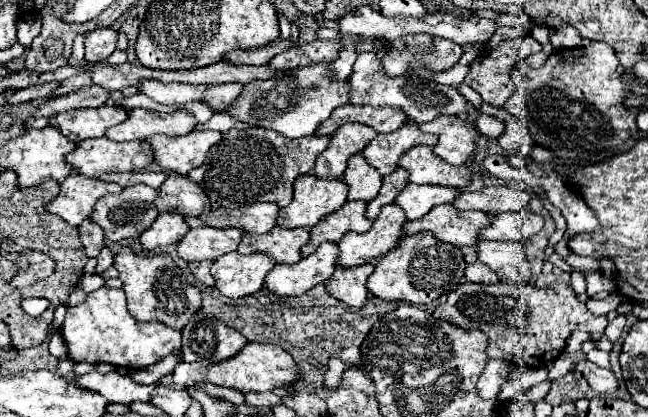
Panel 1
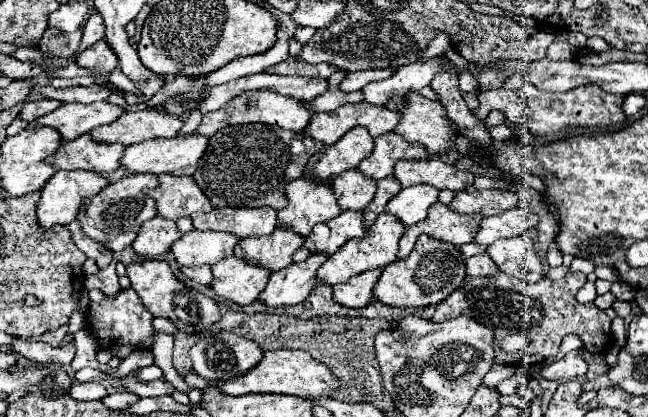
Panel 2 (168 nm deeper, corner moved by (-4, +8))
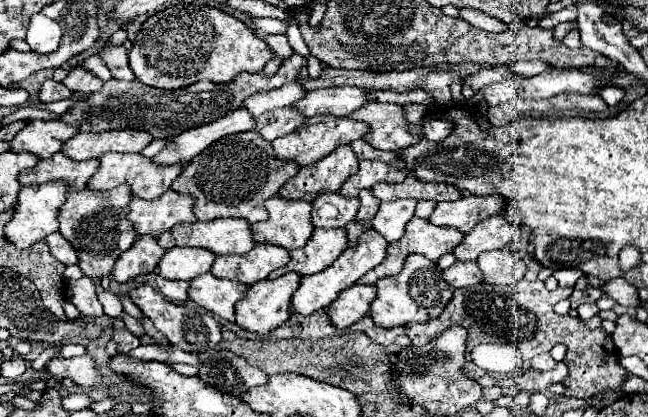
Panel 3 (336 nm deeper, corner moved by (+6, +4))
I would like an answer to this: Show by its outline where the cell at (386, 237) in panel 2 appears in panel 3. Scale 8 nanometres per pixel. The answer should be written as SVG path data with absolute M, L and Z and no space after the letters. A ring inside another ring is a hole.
M374 228L362 232L362 236L358 238L358 242L354 246L348 246L336 260L334 264L330 264L326 270L318 272L318 274L310 274L310 276L302 276L300 280L300 288L294 292L292 296L292 312L298 314L312 314L320 308L326 308L332 300L336 300L336 296L340 294L340 290L352 286L358 278L362 278L368 270L372 270L374 266L378 266L384 258L386 258L386 240L382 240L382 236L378 236L378 232L374 232Z

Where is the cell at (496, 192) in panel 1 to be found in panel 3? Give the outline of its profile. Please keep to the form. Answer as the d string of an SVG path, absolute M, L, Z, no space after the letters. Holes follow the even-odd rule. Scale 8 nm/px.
M466 196L456 202L438 202L436 210L428 218L436 226L454 226L462 232L470 232L478 222L500 214L506 202L502 196Z

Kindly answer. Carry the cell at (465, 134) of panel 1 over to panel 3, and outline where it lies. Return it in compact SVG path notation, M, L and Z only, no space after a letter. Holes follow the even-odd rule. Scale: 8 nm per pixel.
M364 104L350 116L370 124L370 134L366 134L364 140L378 150L402 150L414 146L416 140L422 138L420 134L410 132L410 122L404 116L404 106L398 104Z

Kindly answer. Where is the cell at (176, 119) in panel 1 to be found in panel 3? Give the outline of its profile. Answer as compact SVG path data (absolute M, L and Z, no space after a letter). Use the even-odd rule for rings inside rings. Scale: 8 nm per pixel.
M114 130L114 132L82 132L62 146L62 152L72 160L100 158L106 152L142 152L154 138L146 132Z

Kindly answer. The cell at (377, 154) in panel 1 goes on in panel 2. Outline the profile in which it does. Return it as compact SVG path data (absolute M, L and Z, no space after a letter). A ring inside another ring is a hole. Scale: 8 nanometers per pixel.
M390 132L374 140L372 154L358 166L358 170L372 180L380 180L394 174L394 164L398 160L426 160L426 158L428 152L422 150L420 144L408 144L406 140L400 140L394 132Z

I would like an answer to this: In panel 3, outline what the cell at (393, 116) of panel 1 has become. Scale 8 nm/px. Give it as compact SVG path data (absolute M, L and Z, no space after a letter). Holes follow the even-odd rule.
M322 114L322 116L312 116L310 120L306 120L292 134L276 138L272 142L272 146L274 146L274 154L278 158L282 158L282 160L294 160L300 166L306 166L306 164L314 164L316 160L322 160L324 156L328 156L328 152L332 152L338 144L350 144L354 140L362 140L366 132L368 132L368 124L362 124L360 120Z

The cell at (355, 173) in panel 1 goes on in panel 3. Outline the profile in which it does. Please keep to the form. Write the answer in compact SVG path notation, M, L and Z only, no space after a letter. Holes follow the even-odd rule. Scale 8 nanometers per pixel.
M324 192L312 200L312 222L316 228L342 228L354 220L358 198L346 198L340 192Z

